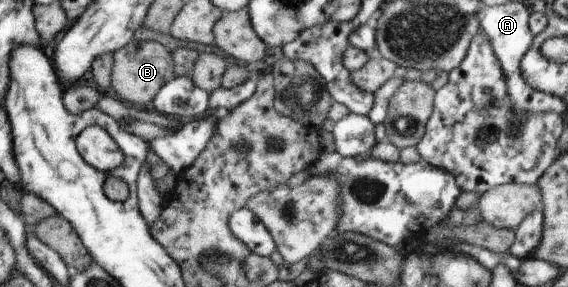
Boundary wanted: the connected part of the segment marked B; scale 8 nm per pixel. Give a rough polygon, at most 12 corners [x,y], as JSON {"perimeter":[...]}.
{"perimeter":[[160,43],[113,52],[110,87],[147,106],[173,78]]}

